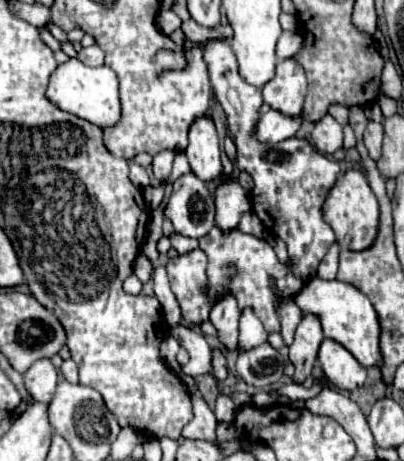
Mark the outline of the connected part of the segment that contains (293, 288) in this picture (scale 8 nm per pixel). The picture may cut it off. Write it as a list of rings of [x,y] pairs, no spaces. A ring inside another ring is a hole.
[[[214,227],[212,231],[208,231],[198,241],[200,241],[200,249],[208,255],[206,275],[208,275],[208,283],[210,283],[210,289],[212,289],[212,297],[216,299],[222,293],[230,291],[238,299],[240,309],[252,307],[256,311],[256,315],[260,317],[260,321],[264,323],[268,333],[278,331],[280,329],[280,319],[278,319],[276,309],[274,309],[274,291],[272,291],[270,281],[274,279],[276,287],[280,291],[284,291],[288,297],[294,297],[300,291],[300,287],[304,285],[300,279],[296,279],[292,275],[290,263],[282,265],[268,241],[256,239],[256,237],[246,235],[246,233],[240,233],[238,229],[230,231],[228,235],[222,235],[220,229]]]

